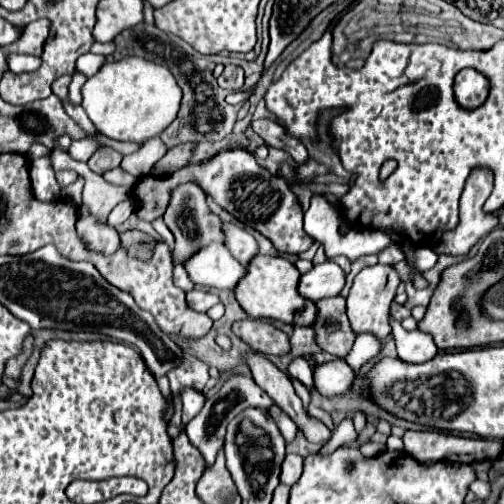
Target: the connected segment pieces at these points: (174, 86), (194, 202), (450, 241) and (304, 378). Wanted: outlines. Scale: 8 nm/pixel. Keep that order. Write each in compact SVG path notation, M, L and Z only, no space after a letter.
M124 57L120 61L104 63L82 87L82 107L86 115L98 133L118 141L142 143L160 135L176 119L180 101L182 89L170 69L164 69L164 65L156 65L154 61L144 61L142 57Z
M184 183L184 185L180 185L180 187L176 187L172 191L170 207L164 213L164 223L168 225L168 229L176 237L174 263L180 263L182 265L184 261L188 261L188 257L192 257L192 253L198 253L204 245L210 245L212 241L224 243L224 227L222 227L222 221L218 219L218 215L214 215L208 209L204 191L198 185L194 185L194 183Z
M476 167L462 191L460 197L460 223L454 231L444 233L436 253L466 255L476 241L498 224L493 214L484 213L482 205L492 193L492 171Z
M292 357L288 371L292 377L296 377L300 383L304 383L308 389L312 389L312 371L308 371L308 363L304 357Z

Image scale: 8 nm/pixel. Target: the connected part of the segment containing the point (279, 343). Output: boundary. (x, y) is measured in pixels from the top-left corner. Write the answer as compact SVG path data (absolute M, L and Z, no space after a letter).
M242 319L232 325L236 337L248 343L252 349L272 355L284 355L290 351L290 343L286 333L276 329L270 323L262 323L260 319Z

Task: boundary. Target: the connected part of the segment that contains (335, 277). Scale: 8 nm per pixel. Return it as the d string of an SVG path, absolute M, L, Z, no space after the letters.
M326 261L320 265L314 265L312 271L304 273L300 277L300 293L306 299L320 301L324 297L334 297L340 295L340 291L346 285L346 273L340 265L334 261Z

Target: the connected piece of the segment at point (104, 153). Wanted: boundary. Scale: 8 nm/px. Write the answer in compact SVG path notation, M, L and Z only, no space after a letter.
M102 147L102 149L98 149L92 157L90 157L90 161L88 161L88 167L94 171L94 173L104 173L104 171L108 171L108 169L112 169L112 163L120 163L122 161L122 155L118 153L118 151L114 151L114 149L110 149L110 147Z

